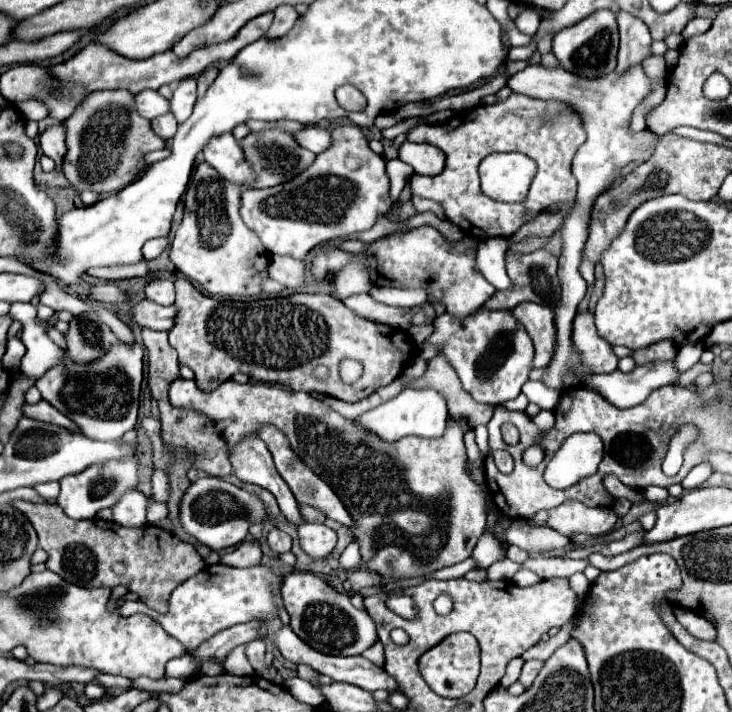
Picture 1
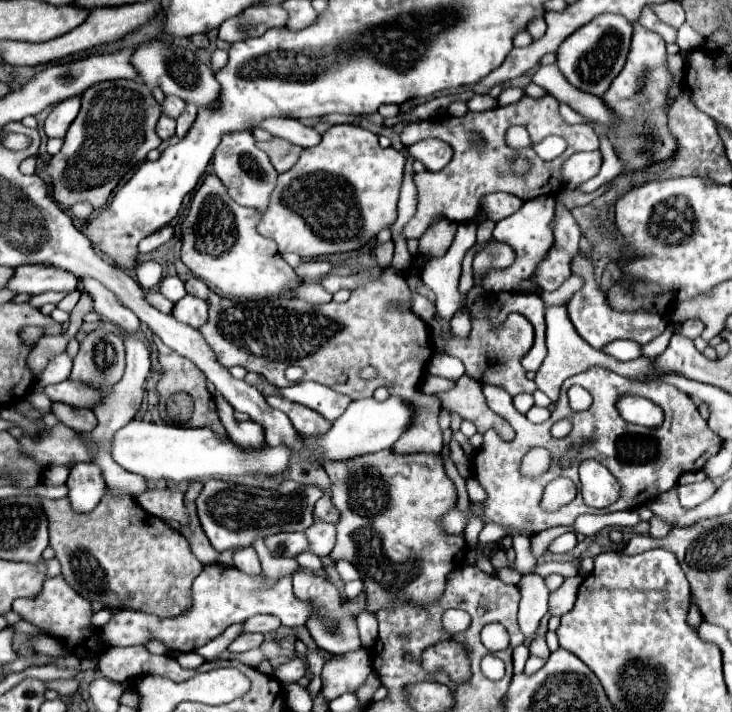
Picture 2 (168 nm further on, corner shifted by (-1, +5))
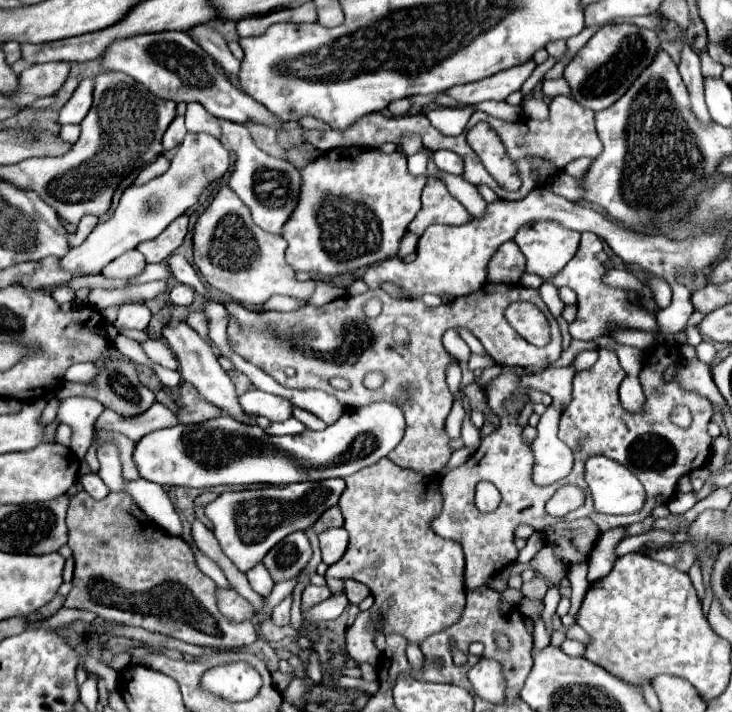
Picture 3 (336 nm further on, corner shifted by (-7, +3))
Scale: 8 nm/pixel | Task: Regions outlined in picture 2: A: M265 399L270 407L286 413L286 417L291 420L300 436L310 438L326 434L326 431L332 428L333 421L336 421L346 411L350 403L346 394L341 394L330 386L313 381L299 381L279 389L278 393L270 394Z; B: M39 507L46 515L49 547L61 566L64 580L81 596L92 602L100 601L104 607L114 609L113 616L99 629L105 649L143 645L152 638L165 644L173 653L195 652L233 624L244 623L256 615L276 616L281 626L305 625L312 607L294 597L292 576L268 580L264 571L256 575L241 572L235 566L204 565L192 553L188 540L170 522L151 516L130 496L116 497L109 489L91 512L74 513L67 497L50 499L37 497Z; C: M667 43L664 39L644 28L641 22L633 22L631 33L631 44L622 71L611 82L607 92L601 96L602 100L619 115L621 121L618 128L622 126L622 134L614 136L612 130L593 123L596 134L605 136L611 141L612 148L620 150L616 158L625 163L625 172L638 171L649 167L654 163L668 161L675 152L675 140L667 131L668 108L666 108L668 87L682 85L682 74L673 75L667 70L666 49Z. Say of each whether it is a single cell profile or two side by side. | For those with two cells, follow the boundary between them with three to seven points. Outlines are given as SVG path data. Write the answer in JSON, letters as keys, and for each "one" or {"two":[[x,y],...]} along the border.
{"A":{"two":[[278,392],[297,403],[312,407],[332,421]]},"B":{"two":[[205,565],[190,585],[190,603],[176,615],[159,617],[139,609],[114,609]]},"C":"one"}

